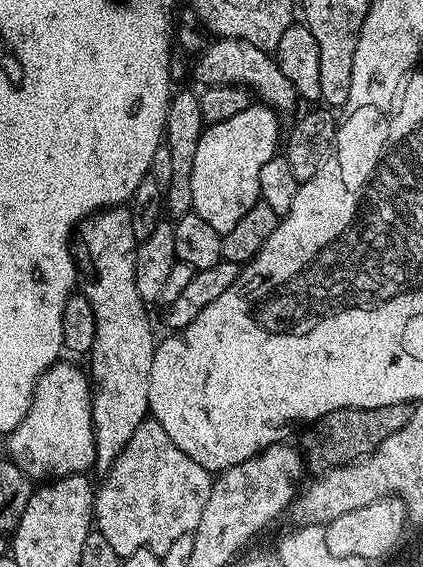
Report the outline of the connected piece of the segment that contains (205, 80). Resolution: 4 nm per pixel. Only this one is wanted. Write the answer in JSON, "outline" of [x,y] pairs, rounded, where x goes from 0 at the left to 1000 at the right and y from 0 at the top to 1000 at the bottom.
{"outline":[[[504,67],[480,92],[459,104],[459,139],[482,153],[525,153],[565,150],[584,153],[622,187],[641,189],[655,199],[690,196],[704,183],[704,169],[695,150],[676,143],[667,122],[636,92],[610,79],[591,79],[591,72],[560,69]]]}

